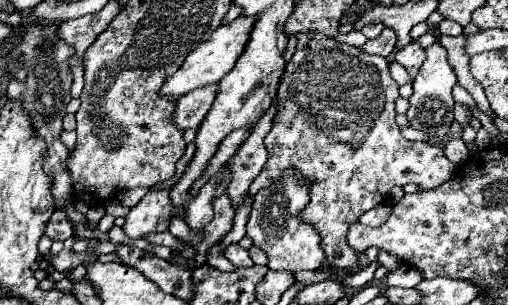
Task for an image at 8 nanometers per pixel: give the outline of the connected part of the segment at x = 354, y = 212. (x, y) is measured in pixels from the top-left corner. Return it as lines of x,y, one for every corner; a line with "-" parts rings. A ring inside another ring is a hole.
300,32
296,38
296,52
280,78
272,130
264,138
268,162
260,176
256,176
256,180
250,184
250,196
262,188
270,188
270,184
278,184
286,168
296,168
302,178
310,180
310,202
300,212
300,220
310,224
322,238
320,244
326,254
326,264
322,266
336,266
356,274
362,270
362,266
358,264
358,252
354,252
346,240
348,228
356,224
364,212
386,202
394,186
414,182
420,186
420,190
438,188
454,176
456,164
444,156
442,148
426,142
410,142
400,134
394,122
398,84
390,78
386,58
366,54
360,48
326,38
320,32

